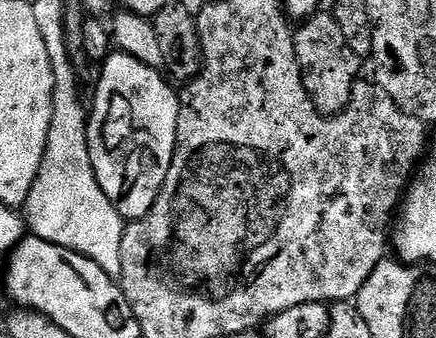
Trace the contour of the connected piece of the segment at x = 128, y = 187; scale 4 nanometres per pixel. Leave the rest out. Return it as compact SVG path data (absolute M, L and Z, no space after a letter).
M117 50L100 65L95 80L97 93L88 113L91 166L103 194L129 222L141 220L157 201L177 149L183 100L161 75L139 58Z

